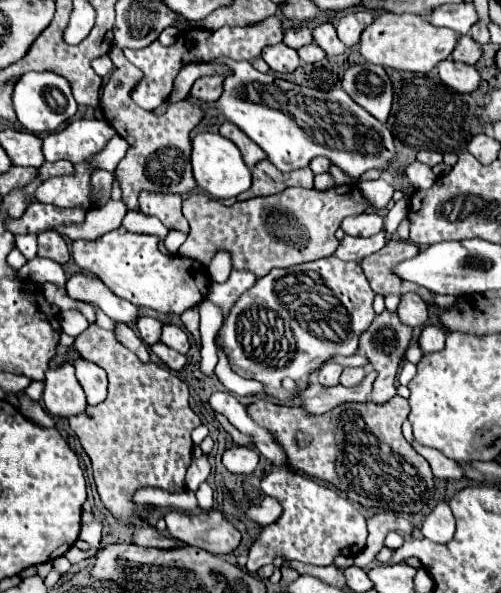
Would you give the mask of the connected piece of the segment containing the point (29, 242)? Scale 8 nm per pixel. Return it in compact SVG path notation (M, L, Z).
M18 235L16 247L26 259L34 259L36 257L36 235Z

